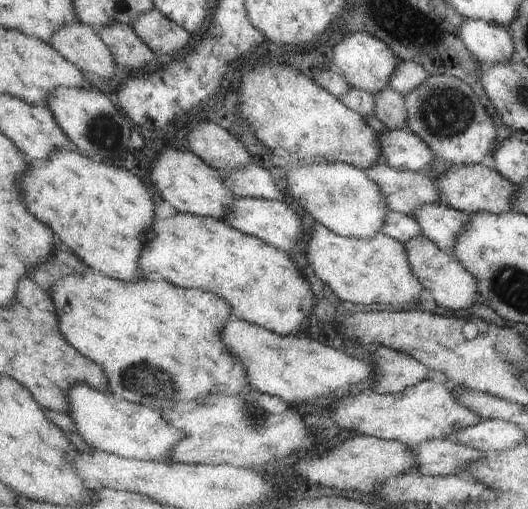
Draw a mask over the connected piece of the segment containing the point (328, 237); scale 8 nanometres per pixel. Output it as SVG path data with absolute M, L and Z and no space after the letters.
M308 211L302 218L310 226L306 262L310 264L310 270L338 294L338 298L354 304L379 303L398 307L413 305L416 298L427 297L426 286L413 272L405 244L398 239L384 233L369 239L343 237L319 223Z

